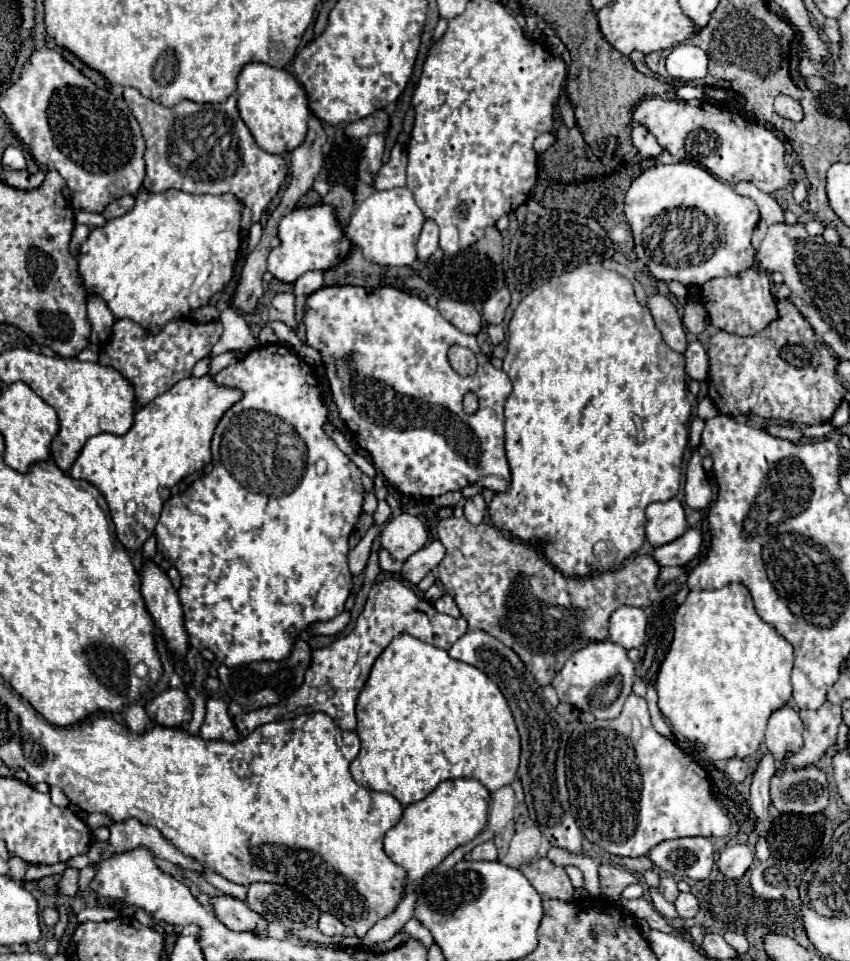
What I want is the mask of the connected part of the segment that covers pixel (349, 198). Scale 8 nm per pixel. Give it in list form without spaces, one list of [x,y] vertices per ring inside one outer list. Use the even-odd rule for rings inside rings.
[[[336,186],[336,188],[332,188],[332,192],[322,196],[322,204],[332,206],[336,210],[336,214],[344,222],[348,222],[350,220],[350,210],[354,206],[354,194],[344,186]]]

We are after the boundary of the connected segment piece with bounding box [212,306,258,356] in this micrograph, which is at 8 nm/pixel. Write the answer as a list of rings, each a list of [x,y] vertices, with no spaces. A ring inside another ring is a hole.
[[[232,306],[220,312],[220,322],[224,326],[224,334],[218,340],[218,344],[212,348],[212,356],[218,356],[228,350],[250,352],[254,346],[258,346],[258,340],[252,336],[246,320]]]

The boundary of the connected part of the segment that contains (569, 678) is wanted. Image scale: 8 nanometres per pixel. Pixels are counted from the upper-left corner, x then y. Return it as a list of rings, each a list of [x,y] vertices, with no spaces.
[[[610,640],[590,642],[586,648],[578,650],[566,660],[562,674],[556,674],[552,688],[556,690],[560,702],[572,704],[578,710],[592,712],[596,718],[616,718],[622,710],[624,700],[632,694],[634,684],[634,662],[628,658],[626,650]]]

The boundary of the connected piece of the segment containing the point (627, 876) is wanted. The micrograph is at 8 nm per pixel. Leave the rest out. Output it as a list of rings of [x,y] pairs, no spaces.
[[[602,864],[598,868],[600,882],[600,897],[608,898],[612,902],[616,902],[622,894],[622,890],[628,884],[636,884],[640,882],[640,878],[632,872],[628,872],[626,868],[618,868],[618,866],[610,866],[610,864]]]

